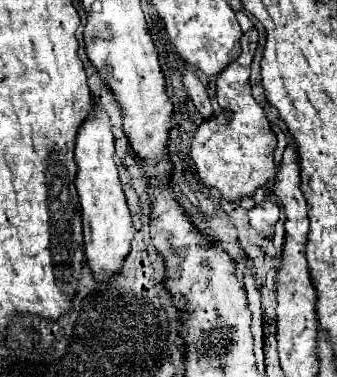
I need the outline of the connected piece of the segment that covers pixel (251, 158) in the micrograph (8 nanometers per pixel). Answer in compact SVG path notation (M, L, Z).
M255 28L243 34L241 46L241 56L231 66L227 66L221 76L217 76L217 100L221 112L197 128L191 150L203 184L219 190L229 202L239 202L243 196L253 196L257 188L267 186L277 176L277 164L273 156L277 148L277 136L271 130L265 110L255 102L249 79L253 54L257 50Z

